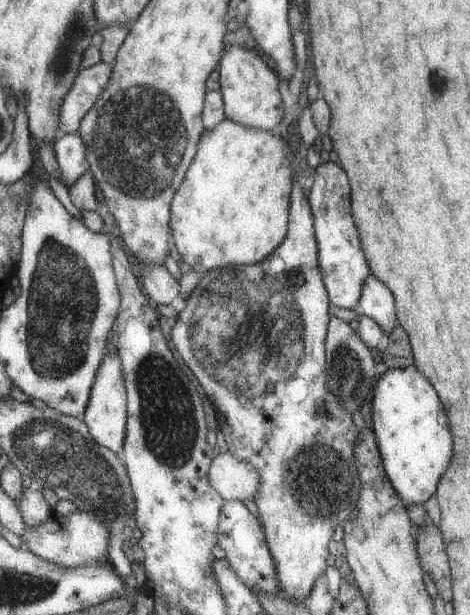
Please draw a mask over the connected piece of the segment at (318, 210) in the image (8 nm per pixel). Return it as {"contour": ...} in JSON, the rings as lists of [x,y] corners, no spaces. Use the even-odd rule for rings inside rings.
{"contour":[[[331,161],[319,163],[314,169],[309,190],[310,210],[314,214],[315,238],[318,240],[319,270],[326,283],[330,301],[337,308],[352,309],[361,296],[362,286],[370,276],[369,263],[362,250],[358,229],[351,214],[349,182],[345,172]]]}

